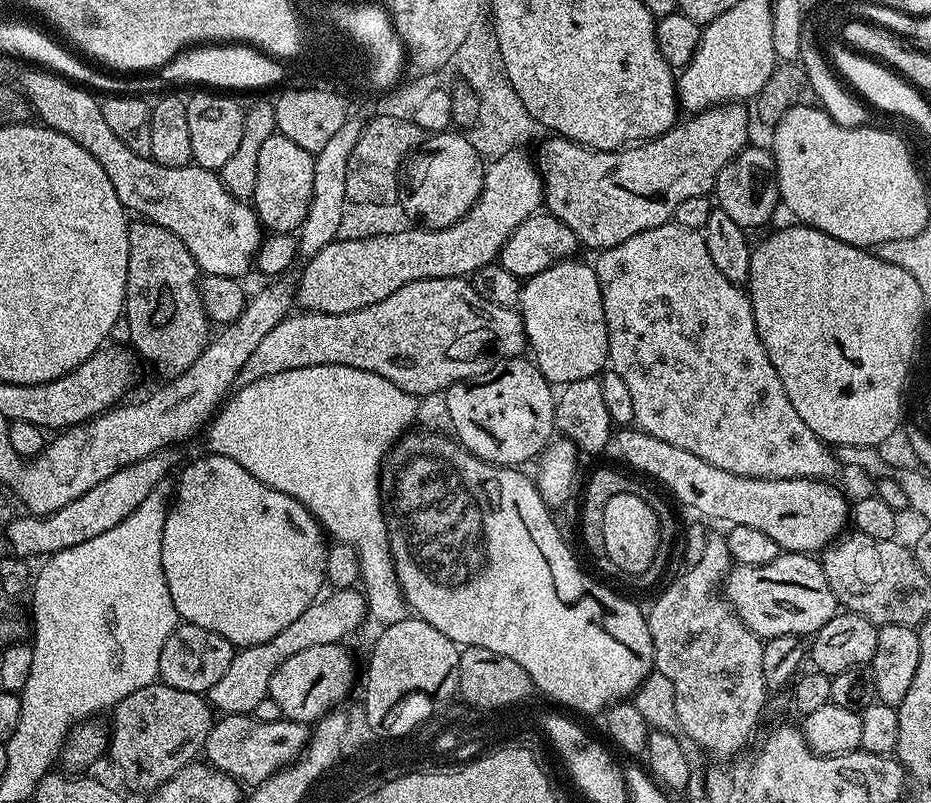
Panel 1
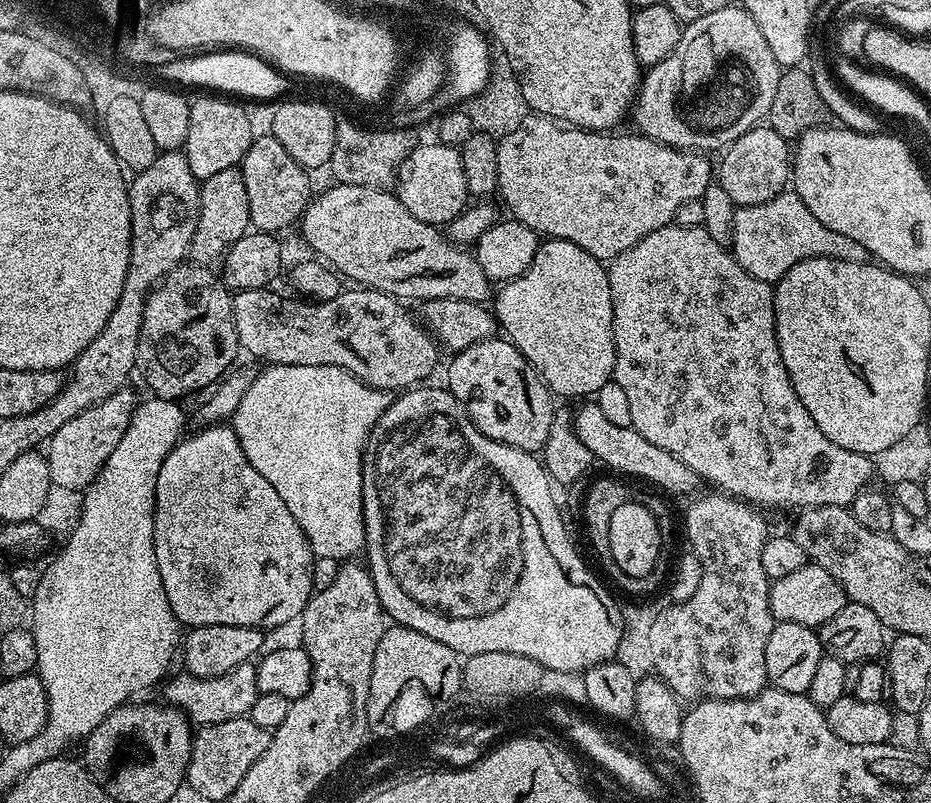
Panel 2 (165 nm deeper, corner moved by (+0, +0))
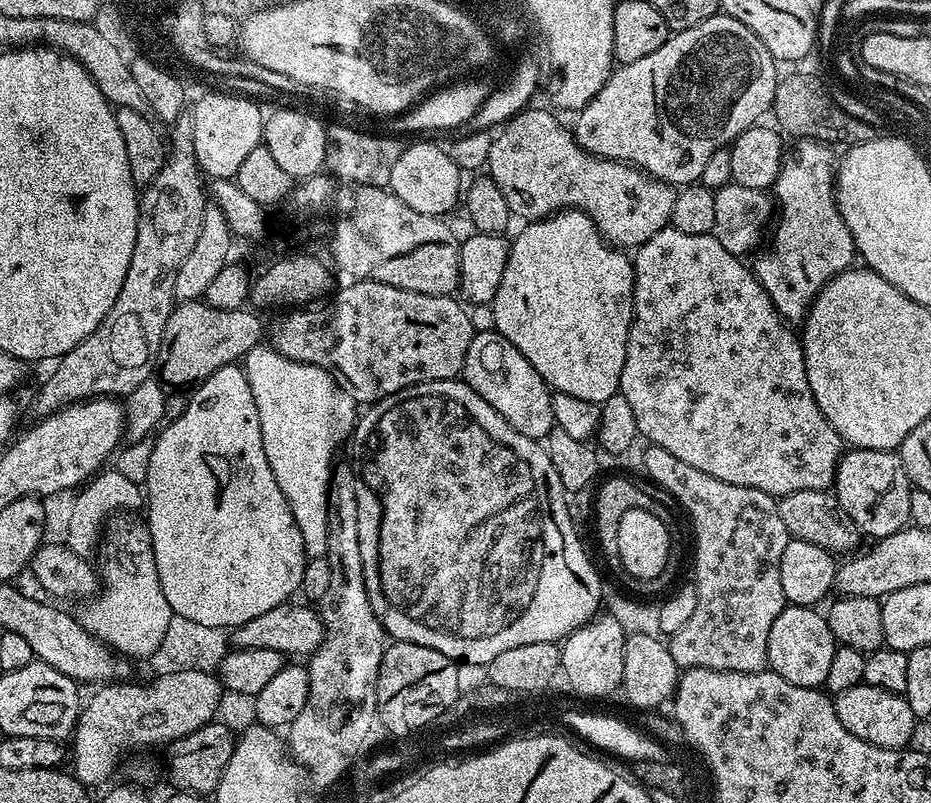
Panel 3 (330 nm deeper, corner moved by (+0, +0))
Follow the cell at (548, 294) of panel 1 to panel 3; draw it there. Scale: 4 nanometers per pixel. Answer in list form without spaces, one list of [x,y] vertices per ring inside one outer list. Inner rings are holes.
[[[577,208],[561,210],[554,216],[546,216],[543,220],[533,220],[523,225],[525,228],[517,234],[516,240],[511,241],[508,249],[508,261],[506,270],[502,270],[502,282],[498,282],[498,294],[492,300],[490,311],[495,331],[500,332],[538,370],[538,374],[548,383],[549,389],[562,394],[574,394],[574,398],[586,398],[586,402],[604,404],[611,396],[617,395],[620,390],[620,379],[622,378],[622,366],[626,362],[626,342],[632,325],[632,307],[634,306],[634,282],[636,271],[632,268],[632,260],[627,251],[621,250],[605,242],[600,232],[594,226],[594,222],[585,212]]]

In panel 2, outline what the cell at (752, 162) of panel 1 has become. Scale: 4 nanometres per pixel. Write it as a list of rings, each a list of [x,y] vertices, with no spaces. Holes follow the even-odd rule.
[[[757,126],[729,144],[718,160],[718,183],[737,206],[745,208],[770,202],[790,184],[790,144],[767,126]]]

